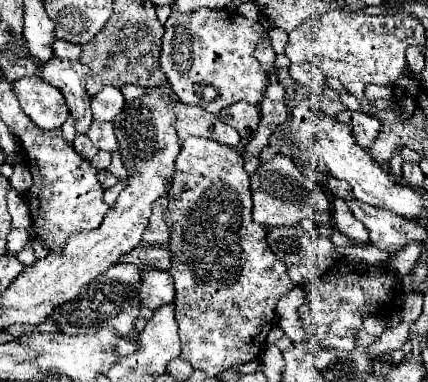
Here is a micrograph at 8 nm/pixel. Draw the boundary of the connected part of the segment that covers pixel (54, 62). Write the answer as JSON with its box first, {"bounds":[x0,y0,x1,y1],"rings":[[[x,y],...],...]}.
{"bounds":[40,58,92,134],"rings":[[[50,58],[40,66],[40,78],[62,90],[68,110],[76,120],[76,132],[86,134],[92,124],[90,96],[86,94],[86,76],[88,68],[78,60]]]}

